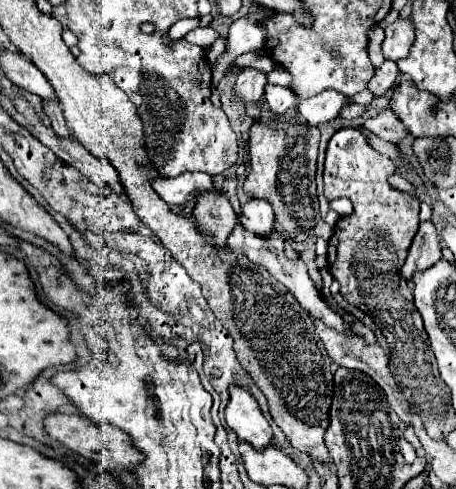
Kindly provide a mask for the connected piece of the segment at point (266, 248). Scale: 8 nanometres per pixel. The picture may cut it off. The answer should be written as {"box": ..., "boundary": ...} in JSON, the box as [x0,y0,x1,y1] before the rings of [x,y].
{"box":[227,226,347,332],"boundary":[[[237,226],[235,230],[233,230],[233,234],[227,238],[227,248],[231,250],[231,252],[239,252],[239,254],[243,254],[243,256],[247,256],[251,262],[255,262],[255,264],[263,264],[297,300],[299,300],[299,304],[311,314],[311,316],[319,316],[319,320],[323,320],[323,324],[327,324],[329,328],[339,328],[339,332],[343,332],[343,328],[347,328],[347,324],[343,324],[343,318],[339,316],[339,314],[335,314],[331,308],[329,308],[329,304],[321,298],[321,294],[319,294],[319,290],[315,288],[315,284],[313,284],[313,280],[309,278],[309,274],[307,274],[307,268],[305,268],[305,264],[301,262],[301,260],[297,260],[297,262],[293,262],[293,260],[287,260],[285,258],[285,254],[283,254],[283,236],[279,234],[279,232],[275,232],[271,238],[261,238],[261,236],[257,236],[257,234],[253,234],[253,232],[247,232],[245,228],[241,228],[241,226]]]}

